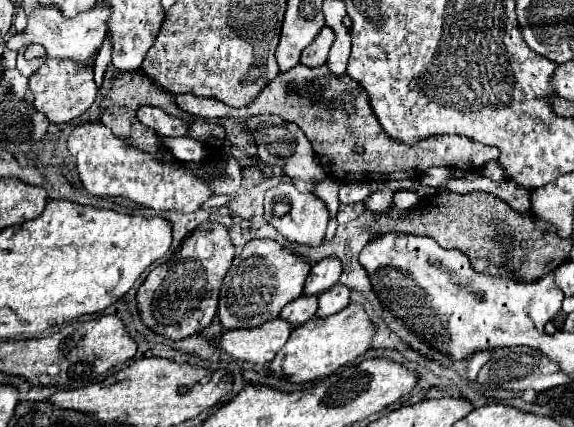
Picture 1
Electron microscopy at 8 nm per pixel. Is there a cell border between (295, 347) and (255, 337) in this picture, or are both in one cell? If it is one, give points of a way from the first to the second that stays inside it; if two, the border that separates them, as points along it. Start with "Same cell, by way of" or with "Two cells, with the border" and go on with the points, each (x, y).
Two cells, with the border (267, 367), (272, 363), (276, 354), (286, 345), (286, 342), (290, 339), (291, 331), (295, 327)

